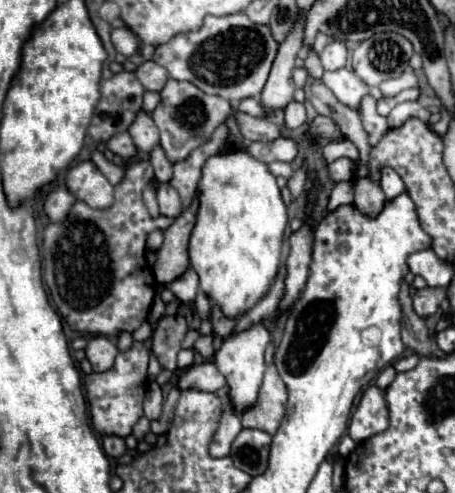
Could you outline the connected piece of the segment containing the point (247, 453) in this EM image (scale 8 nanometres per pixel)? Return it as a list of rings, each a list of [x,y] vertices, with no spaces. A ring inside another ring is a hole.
[[[241,430],[241,434],[231,444],[233,464],[247,472],[249,476],[259,476],[267,468],[267,456],[271,446],[271,434],[263,430]]]

